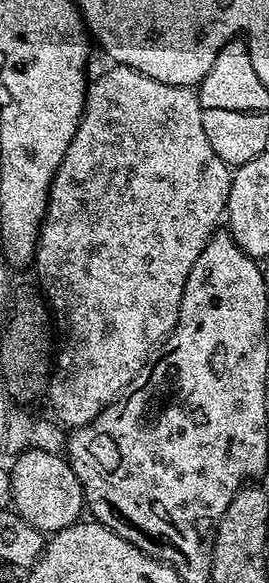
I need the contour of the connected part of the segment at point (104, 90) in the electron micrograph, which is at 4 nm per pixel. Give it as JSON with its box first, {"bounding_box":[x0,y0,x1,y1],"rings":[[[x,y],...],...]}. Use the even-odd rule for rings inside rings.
{"bounding_box":[34,64,233,427],"rings":[[[113,64],[112,69],[108,69],[100,78],[93,80],[88,86],[88,98],[84,101],[84,114],[78,123],[78,131],[74,131],[74,139],[70,139],[70,147],[66,147],[66,155],[62,159],[62,163],[58,167],[58,171],[52,180],[52,186],[48,192],[48,209],[44,213],[44,222],[40,225],[40,238],[36,240],[36,255],[34,258],[34,270],[36,269],[36,277],[38,288],[54,318],[54,329],[58,334],[58,348],[54,353],[54,364],[52,372],[49,376],[46,386],[46,401],[52,404],[52,409],[55,420],[64,427],[79,427],[88,425],[96,416],[103,411],[104,406],[116,400],[124,392],[124,388],[139,375],[142,367],[148,364],[154,350],[159,346],[160,342],[172,332],[172,328],[176,325],[176,320],[180,314],[180,304],[182,303],[182,291],[186,287],[186,279],[190,275],[190,267],[194,267],[194,259],[198,259],[198,255],[202,255],[202,247],[206,247],[206,243],[212,240],[212,234],[217,232],[219,223],[225,216],[228,208],[228,196],[230,195],[230,187],[232,186],[233,170],[225,161],[218,159],[218,155],[214,155],[214,147],[210,147],[210,139],[206,139],[206,130],[202,128],[202,107],[200,106],[200,98],[195,88],[186,85],[167,85],[166,83],[158,83],[158,79],[150,79],[146,75],[142,75],[138,71],[134,71],[125,65]]]}

